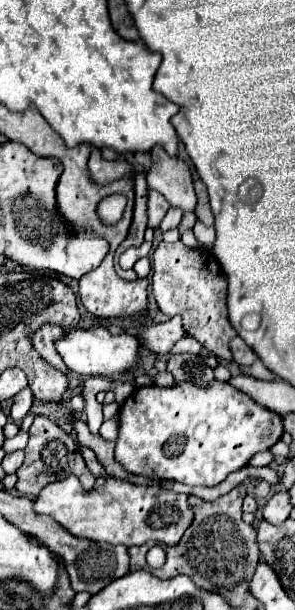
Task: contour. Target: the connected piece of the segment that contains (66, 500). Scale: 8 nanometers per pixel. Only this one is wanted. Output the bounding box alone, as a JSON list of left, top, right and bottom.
[35,475,195,547]

